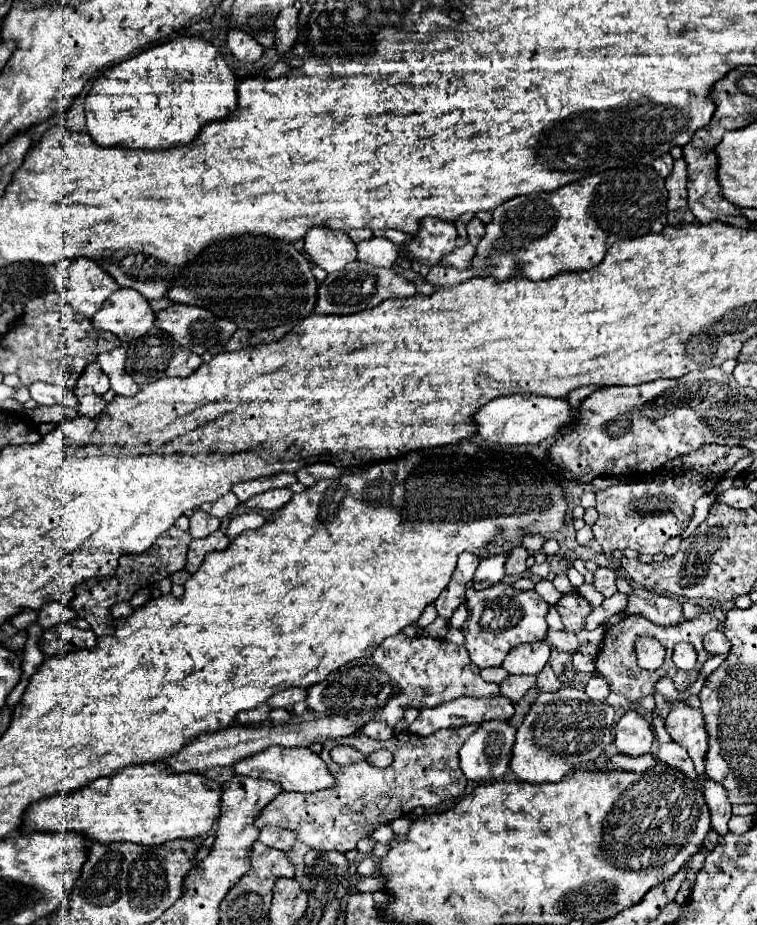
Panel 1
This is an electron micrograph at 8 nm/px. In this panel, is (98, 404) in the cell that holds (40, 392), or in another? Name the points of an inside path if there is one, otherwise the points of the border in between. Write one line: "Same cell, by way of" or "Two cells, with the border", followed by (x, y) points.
Two cells, with the border (73, 389), (79, 401), (79, 407), (77, 409)

